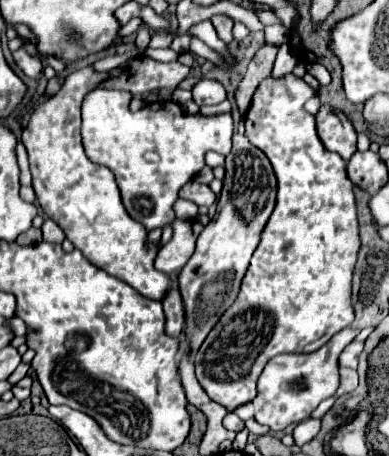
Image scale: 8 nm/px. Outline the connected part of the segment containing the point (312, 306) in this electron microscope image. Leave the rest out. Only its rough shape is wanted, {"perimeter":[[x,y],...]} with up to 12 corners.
{"perimeter":[[267,76],[245,136],[277,204],[195,356],[227,410],[265,364],[351,326],[359,252],[345,160],[311,88]]}

